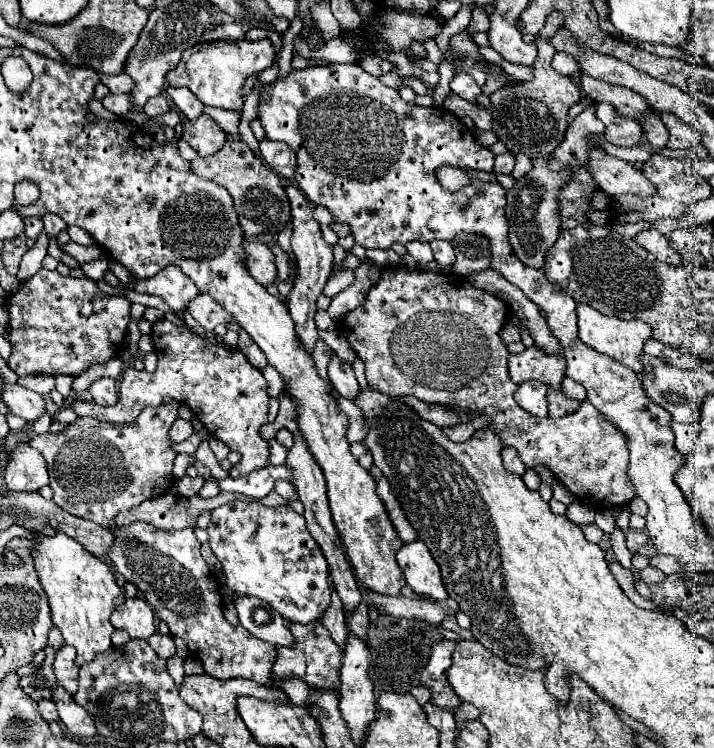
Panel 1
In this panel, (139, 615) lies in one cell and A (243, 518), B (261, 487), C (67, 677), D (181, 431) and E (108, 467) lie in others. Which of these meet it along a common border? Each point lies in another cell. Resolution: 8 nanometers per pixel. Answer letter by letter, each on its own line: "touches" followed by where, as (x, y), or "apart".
A: apart
B: apart
C: apart
D: apart
E: apart

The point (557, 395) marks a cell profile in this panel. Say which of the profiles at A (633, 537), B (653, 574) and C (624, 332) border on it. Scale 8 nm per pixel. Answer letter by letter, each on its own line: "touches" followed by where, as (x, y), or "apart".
A: apart
B: apart
C: apart

